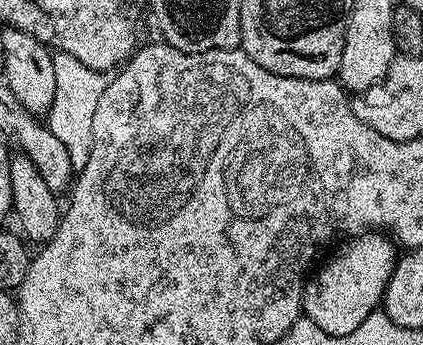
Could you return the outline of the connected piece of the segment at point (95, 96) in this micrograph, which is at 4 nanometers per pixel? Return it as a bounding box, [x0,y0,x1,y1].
[48,55,108,172]

